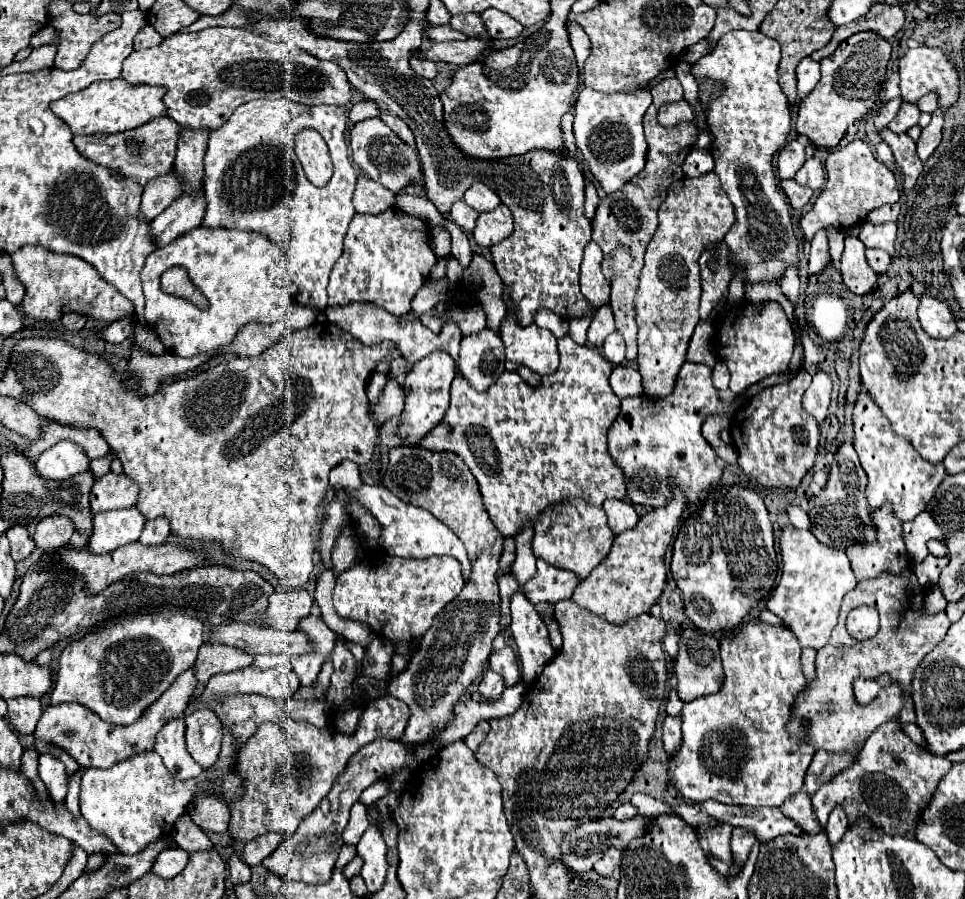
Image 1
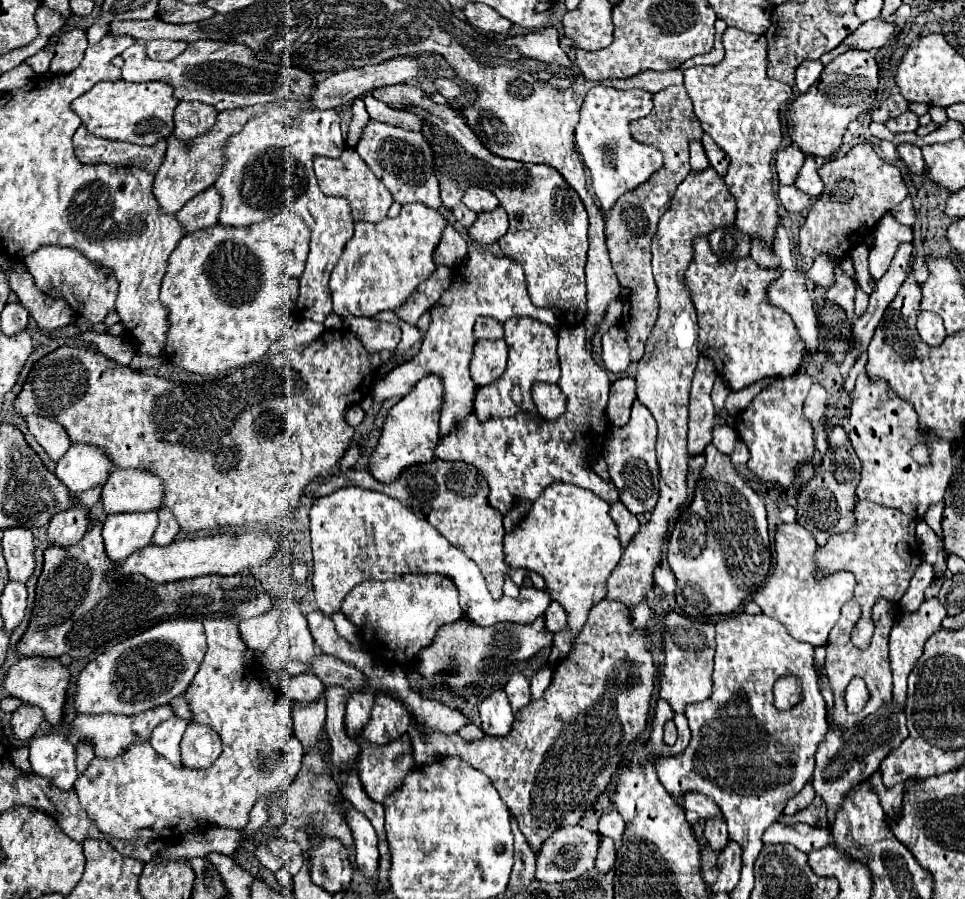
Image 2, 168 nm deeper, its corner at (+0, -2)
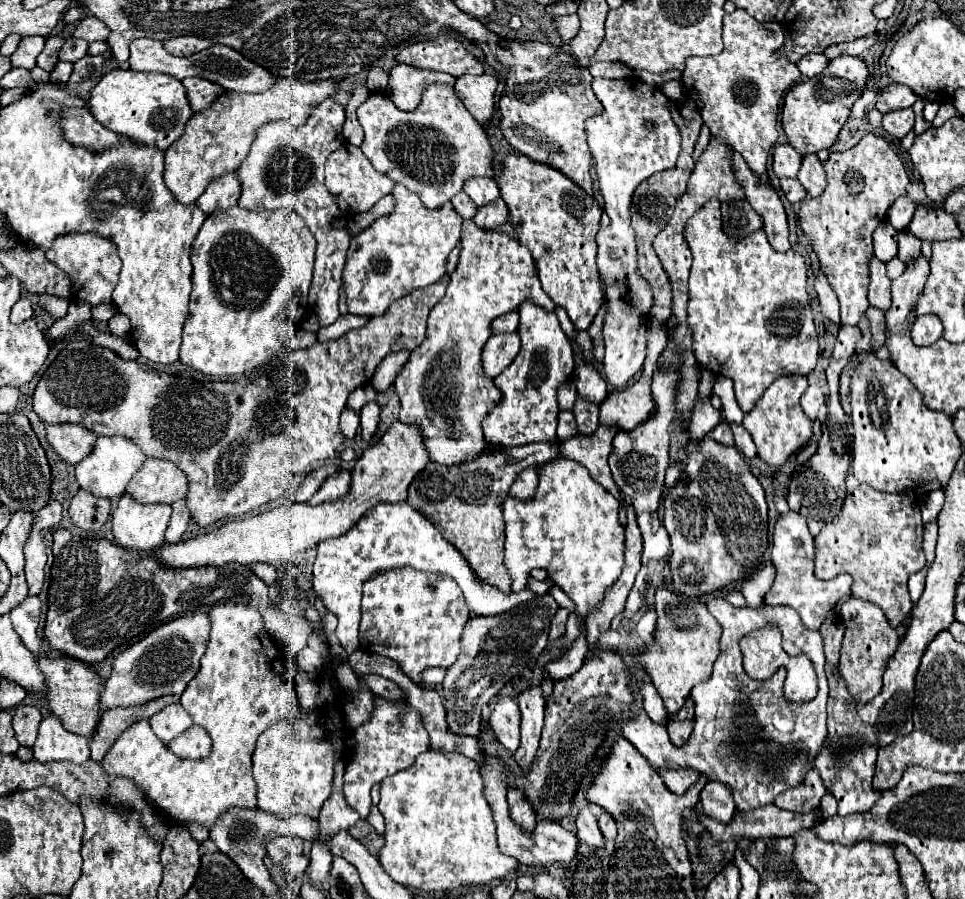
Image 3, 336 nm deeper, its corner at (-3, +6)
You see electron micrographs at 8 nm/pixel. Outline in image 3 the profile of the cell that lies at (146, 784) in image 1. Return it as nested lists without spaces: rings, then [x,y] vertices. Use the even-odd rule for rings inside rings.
[[[221,604],[213,606],[209,612],[211,618],[211,640],[201,660],[201,668],[187,684],[181,694],[181,705],[197,724],[207,732],[213,732],[213,750],[203,760],[187,760],[171,754],[171,750],[153,734],[149,720],[139,720],[131,724],[109,748],[109,752],[99,762],[109,778],[125,776],[135,782],[143,792],[145,800],[157,810],[167,814],[173,822],[185,826],[197,822],[205,828],[211,828],[225,812],[231,808],[255,808],[255,780],[251,774],[251,756],[259,734],[281,722],[283,718],[295,718],[299,712],[299,700],[295,694],[295,682],[287,676],[287,668],[279,656],[275,642],[263,628],[259,612],[249,604]]]

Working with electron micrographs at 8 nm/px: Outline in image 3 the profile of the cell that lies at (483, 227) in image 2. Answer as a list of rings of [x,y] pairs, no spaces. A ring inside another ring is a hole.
[[[503,198],[491,202],[491,204],[485,204],[477,210],[477,214],[473,216],[473,222],[483,228],[483,230],[497,230],[499,226],[503,226],[507,222],[507,204]]]

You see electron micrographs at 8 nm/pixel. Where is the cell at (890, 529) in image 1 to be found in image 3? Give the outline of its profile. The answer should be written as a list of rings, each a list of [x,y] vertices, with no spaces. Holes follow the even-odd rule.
[[[861,484],[859,488],[847,494],[839,516],[833,522],[829,522],[815,538],[815,576],[819,580],[829,580],[841,572],[851,574],[853,576],[851,594],[855,598],[869,600],[879,608],[883,608],[891,626],[897,626],[911,612],[907,580],[913,572],[919,572],[925,566],[925,554],[921,542],[923,542],[923,522],[921,522],[919,504],[915,500],[907,496],[891,496],[887,492],[879,492]]]

